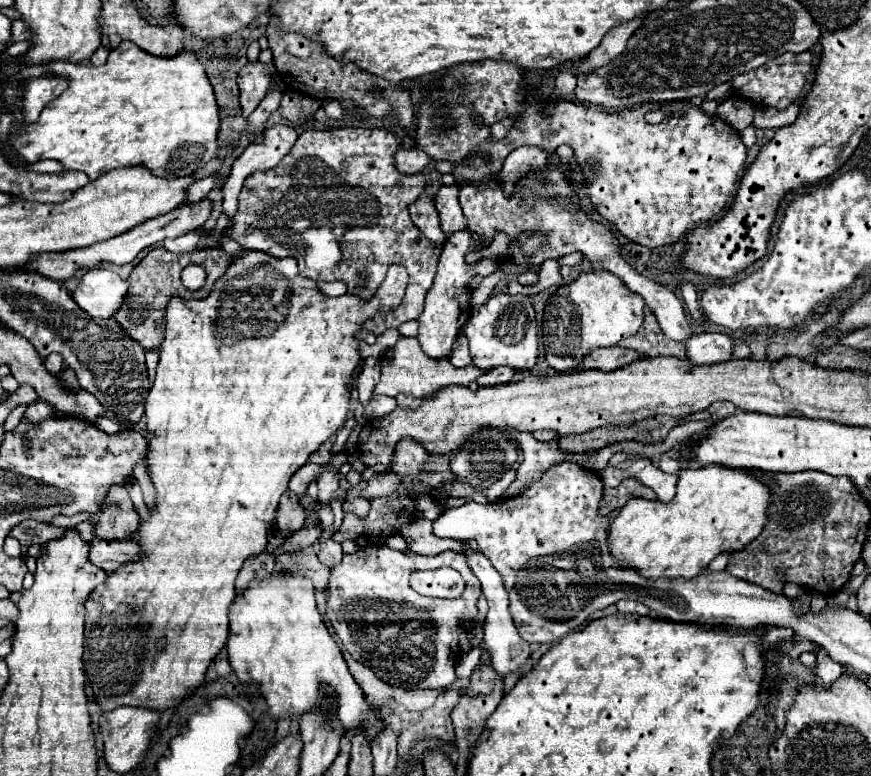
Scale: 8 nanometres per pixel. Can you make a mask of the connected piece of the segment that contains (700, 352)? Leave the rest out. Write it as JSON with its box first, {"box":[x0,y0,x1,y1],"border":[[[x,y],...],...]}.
{"box":[687,333,733,365],"border":[[[699,333],[687,341],[687,357],[695,365],[721,363],[733,357],[733,339],[721,333]]]}

